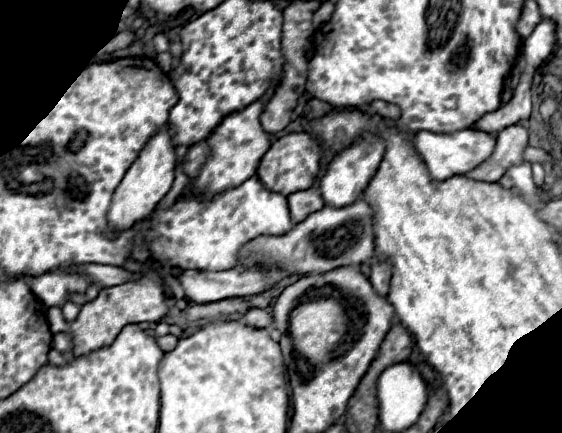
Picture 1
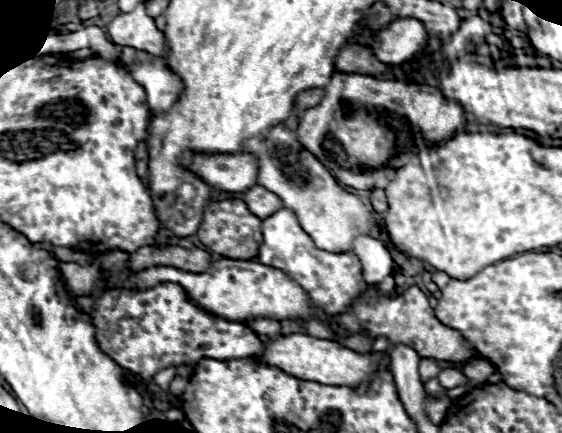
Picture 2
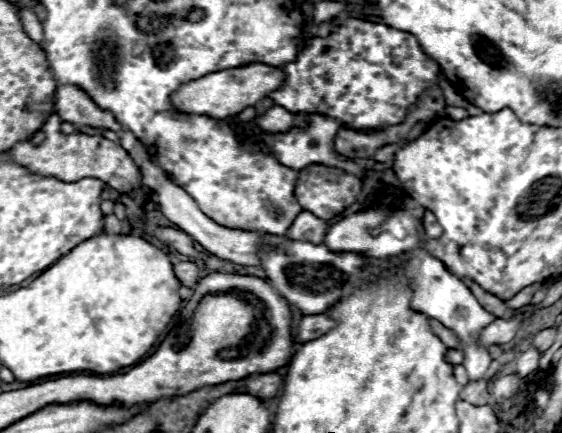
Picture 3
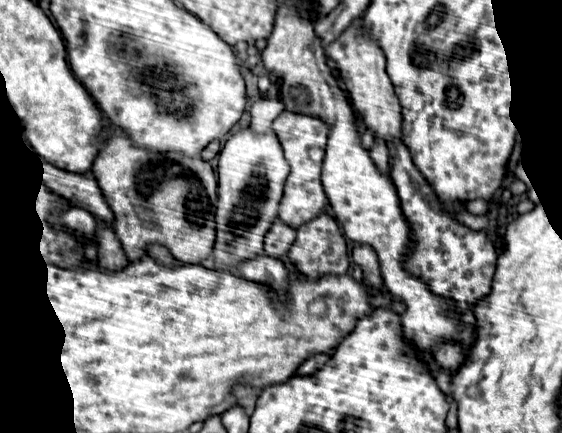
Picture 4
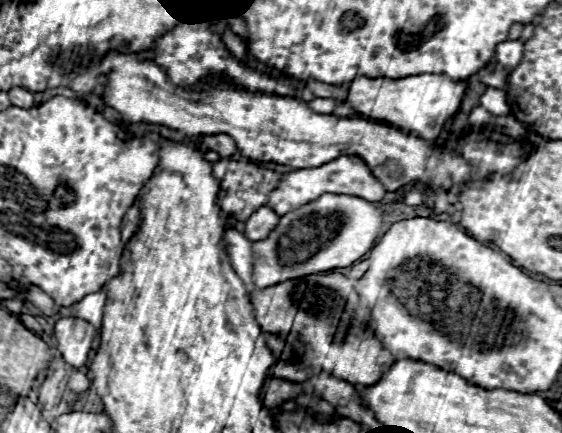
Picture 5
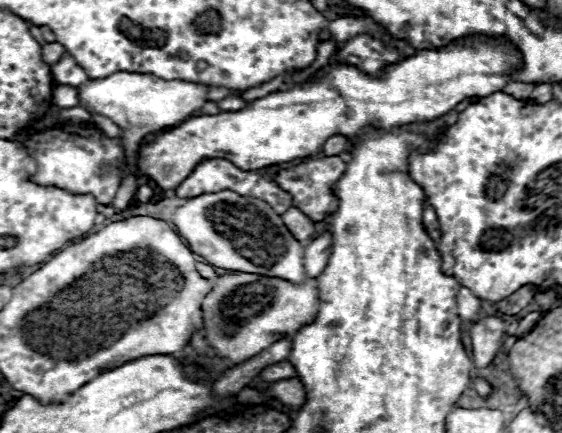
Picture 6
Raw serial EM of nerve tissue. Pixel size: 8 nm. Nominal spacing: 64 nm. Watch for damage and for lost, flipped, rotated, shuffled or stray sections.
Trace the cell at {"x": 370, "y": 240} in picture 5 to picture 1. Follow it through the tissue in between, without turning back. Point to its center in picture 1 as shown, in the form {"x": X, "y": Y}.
{"x": 327, "y": 239}

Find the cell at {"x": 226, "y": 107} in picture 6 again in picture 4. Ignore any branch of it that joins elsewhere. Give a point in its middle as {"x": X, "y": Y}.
{"x": 379, "y": 153}

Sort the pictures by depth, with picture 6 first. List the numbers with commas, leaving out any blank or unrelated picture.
6, 5, 4, 2, 1, 3

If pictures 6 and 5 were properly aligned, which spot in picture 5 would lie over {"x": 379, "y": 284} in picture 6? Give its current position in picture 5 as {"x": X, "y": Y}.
{"x": 182, "y": 284}

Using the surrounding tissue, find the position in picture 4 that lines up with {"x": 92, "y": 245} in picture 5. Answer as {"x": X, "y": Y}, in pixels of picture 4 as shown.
{"x": 299, "y": 406}

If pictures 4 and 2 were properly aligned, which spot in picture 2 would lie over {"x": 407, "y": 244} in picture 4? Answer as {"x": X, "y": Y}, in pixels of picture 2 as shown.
{"x": 186, "y": 303}

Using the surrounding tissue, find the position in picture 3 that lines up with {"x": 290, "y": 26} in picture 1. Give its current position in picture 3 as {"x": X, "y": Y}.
{"x": 426, "y": 93}

